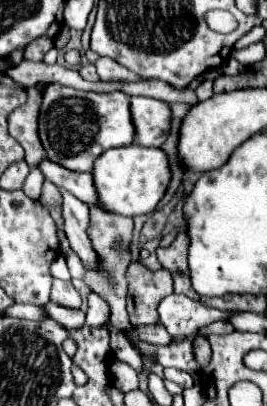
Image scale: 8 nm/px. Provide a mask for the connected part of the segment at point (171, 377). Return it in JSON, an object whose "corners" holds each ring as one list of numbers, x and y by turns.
{"corners":[[164,369,164,377,166,377,168,381,172,381,172,383,178,383,178,385,184,387,184,389,188,389,188,387,194,385,192,375,188,375,188,373,182,371,182,369]]}

